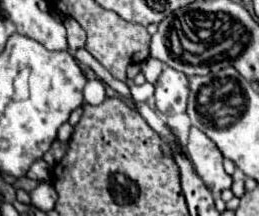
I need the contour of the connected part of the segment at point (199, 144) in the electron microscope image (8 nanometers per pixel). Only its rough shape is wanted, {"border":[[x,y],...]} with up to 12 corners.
{"border":[[195,126],[187,154],[213,192],[231,188],[221,152]]}

